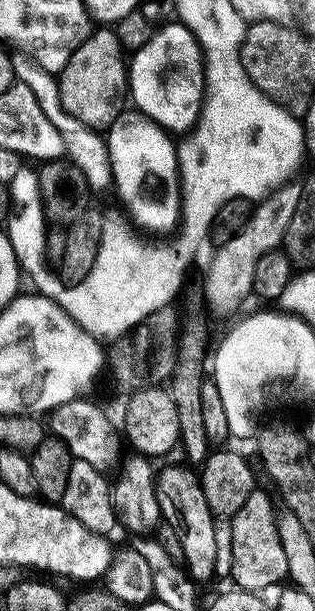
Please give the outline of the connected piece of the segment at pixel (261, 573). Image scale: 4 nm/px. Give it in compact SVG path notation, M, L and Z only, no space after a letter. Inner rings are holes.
M257 487L246 503L239 507L230 520L234 535L234 555L232 556L231 580L241 589L249 591L265 591L271 585L279 586L287 578L286 551L282 551L282 539L278 539L276 518L278 509L272 506L272 501Z

